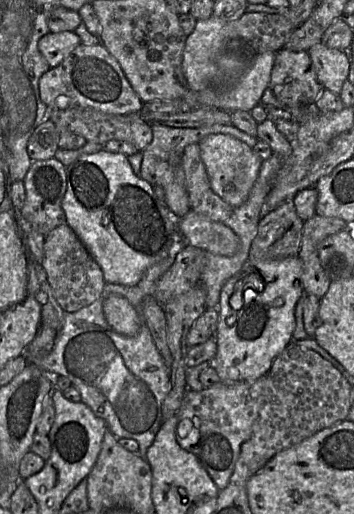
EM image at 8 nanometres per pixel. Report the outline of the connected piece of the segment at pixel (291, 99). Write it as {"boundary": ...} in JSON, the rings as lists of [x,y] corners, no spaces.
{"boundary":[[[286,48],[276,53],[268,88],[284,109],[313,108],[324,89],[308,52]]]}

